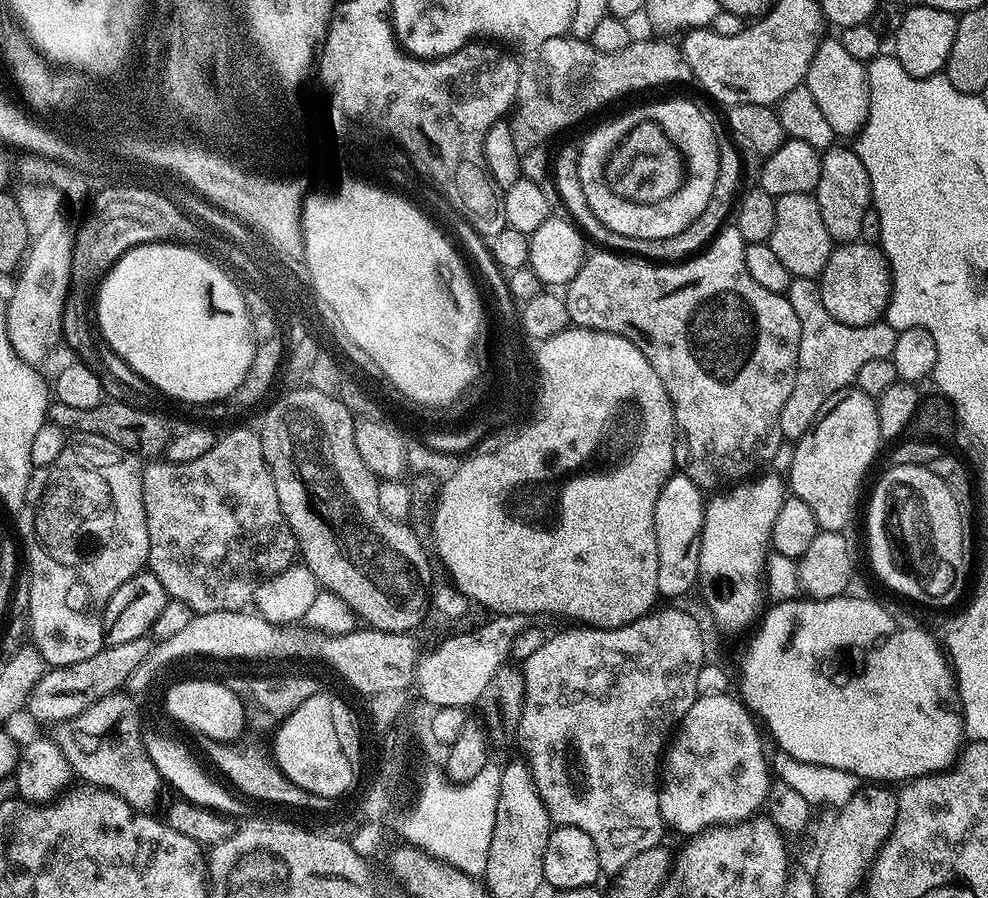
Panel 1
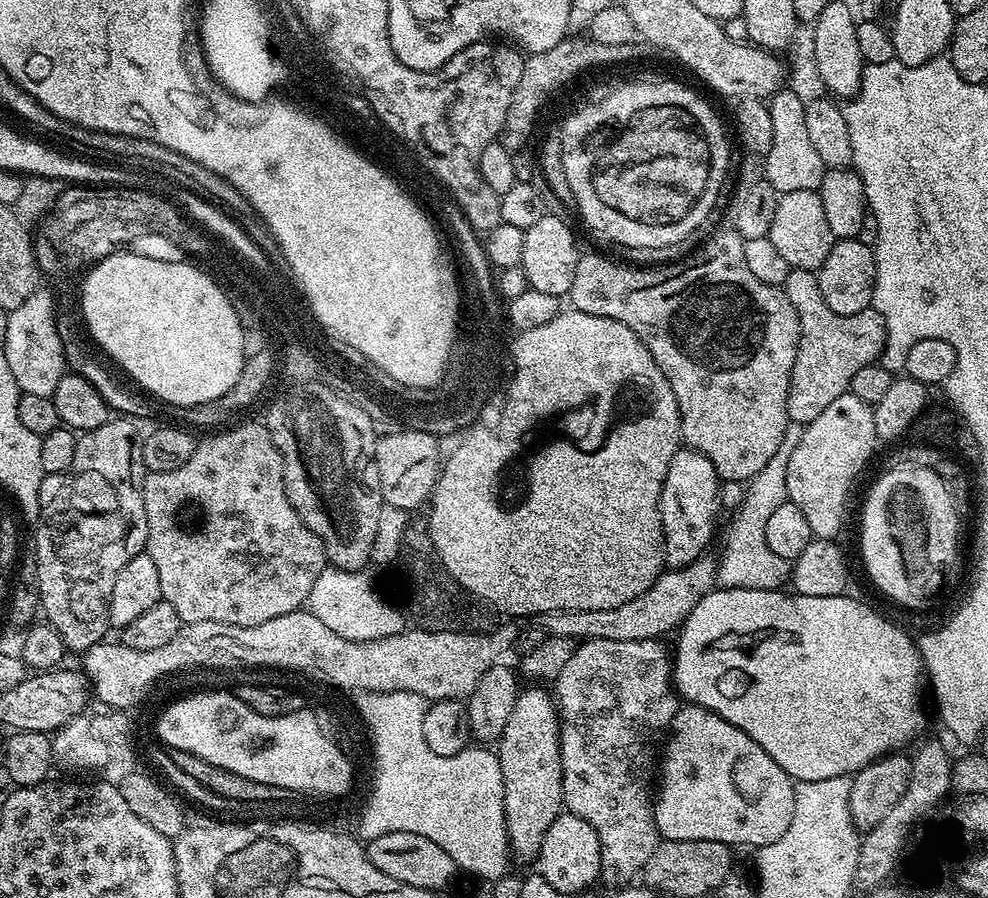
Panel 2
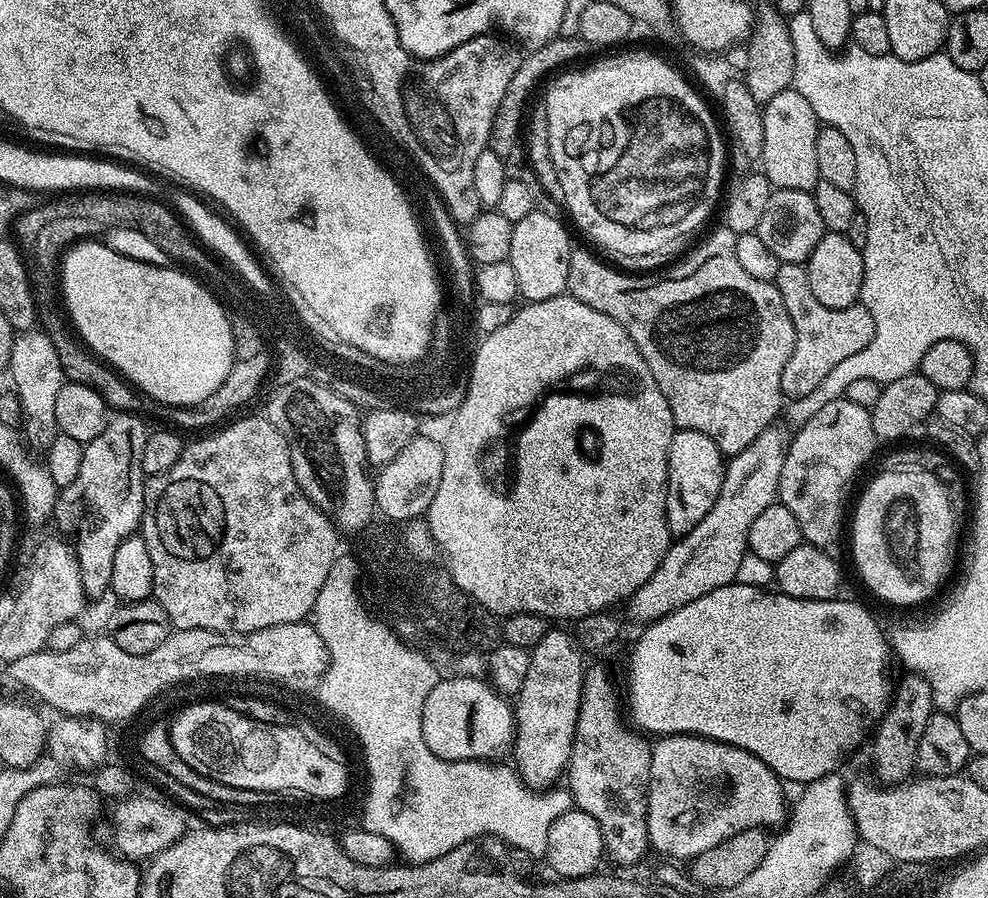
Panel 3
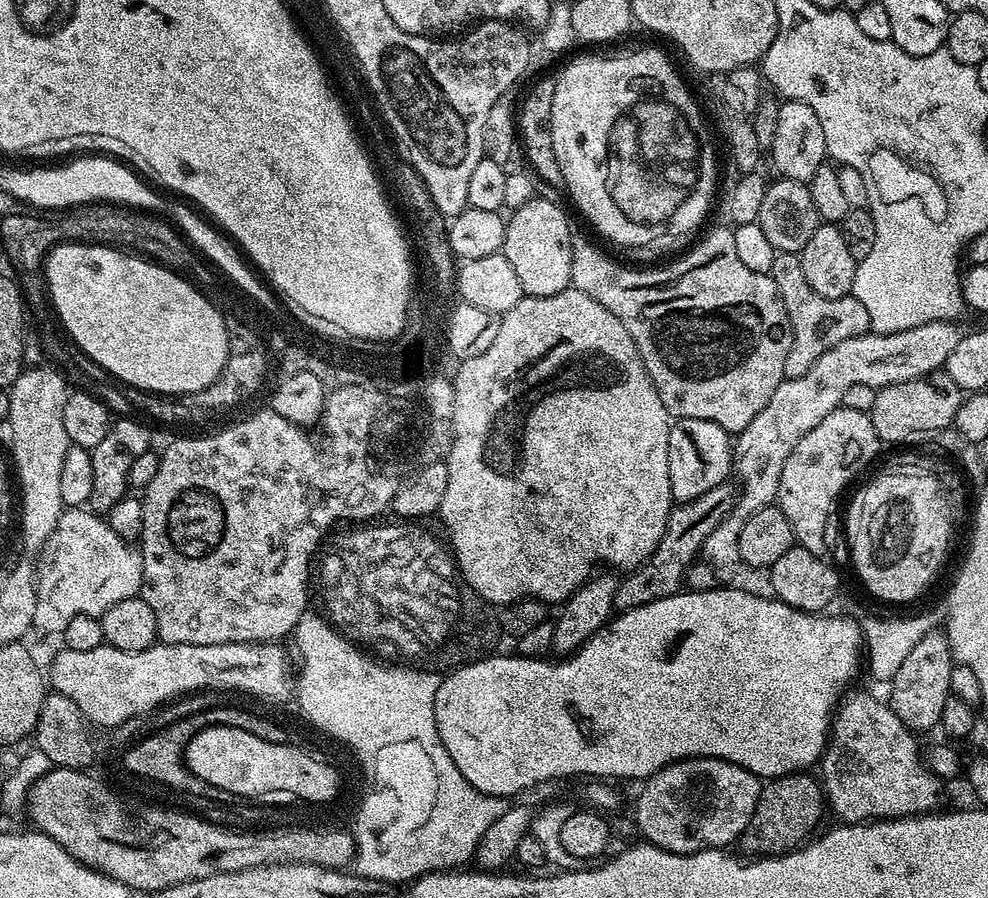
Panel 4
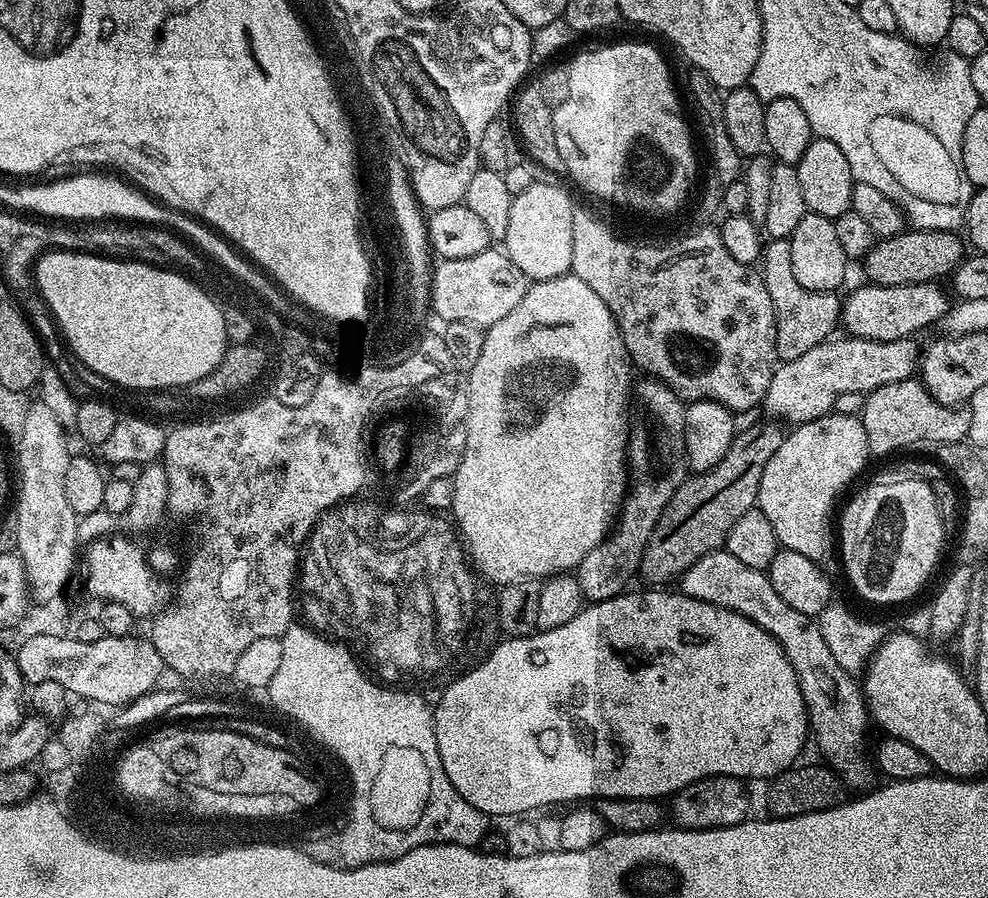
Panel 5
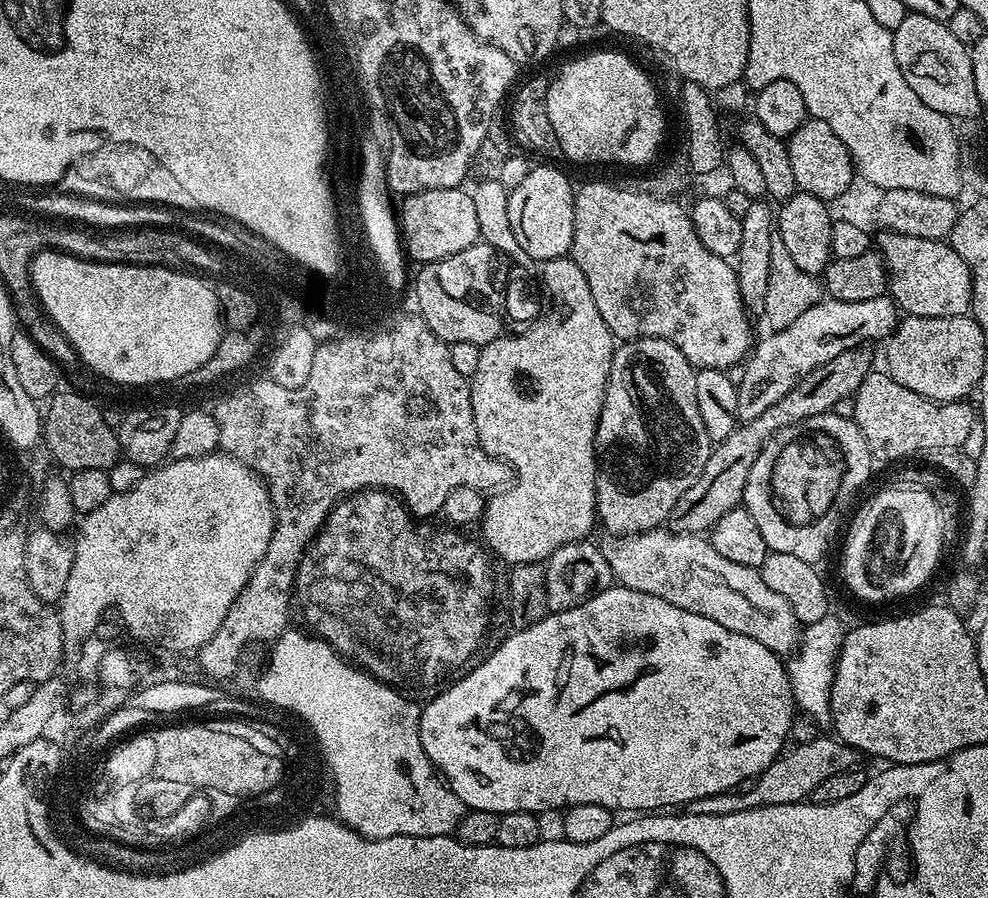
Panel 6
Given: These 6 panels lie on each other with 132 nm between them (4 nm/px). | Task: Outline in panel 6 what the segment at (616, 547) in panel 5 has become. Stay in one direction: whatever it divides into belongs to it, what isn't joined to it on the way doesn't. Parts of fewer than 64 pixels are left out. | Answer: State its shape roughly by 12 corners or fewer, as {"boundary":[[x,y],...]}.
{"boundary":[[613,351],[596,427],[605,533],[663,525],[710,458],[697,369]]}

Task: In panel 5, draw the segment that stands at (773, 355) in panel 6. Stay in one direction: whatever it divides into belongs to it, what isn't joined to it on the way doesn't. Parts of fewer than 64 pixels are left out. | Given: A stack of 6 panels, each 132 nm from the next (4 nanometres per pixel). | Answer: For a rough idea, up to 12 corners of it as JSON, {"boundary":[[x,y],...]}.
{"boundary":[[864,282],[842,300],[848,336],[894,342],[939,325],[936,282]]}

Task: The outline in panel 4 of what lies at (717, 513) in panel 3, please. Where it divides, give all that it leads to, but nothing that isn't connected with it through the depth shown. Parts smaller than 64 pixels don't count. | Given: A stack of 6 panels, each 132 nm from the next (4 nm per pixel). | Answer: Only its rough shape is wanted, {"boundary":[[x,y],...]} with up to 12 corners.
{"boundary":[[868,330],[785,379],[735,437],[731,513],[687,587],[731,585],[744,522],[777,503],[794,446],[841,407],[939,369],[962,332]]}

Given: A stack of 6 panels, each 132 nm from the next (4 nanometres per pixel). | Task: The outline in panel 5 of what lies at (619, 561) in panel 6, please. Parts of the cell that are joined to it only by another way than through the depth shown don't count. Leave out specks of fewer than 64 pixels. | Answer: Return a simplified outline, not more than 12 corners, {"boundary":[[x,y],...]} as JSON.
{"boundary":[[727,550],[681,576],[683,595],[750,618],[783,646],[824,760],[849,789],[868,703],[817,619]]}

